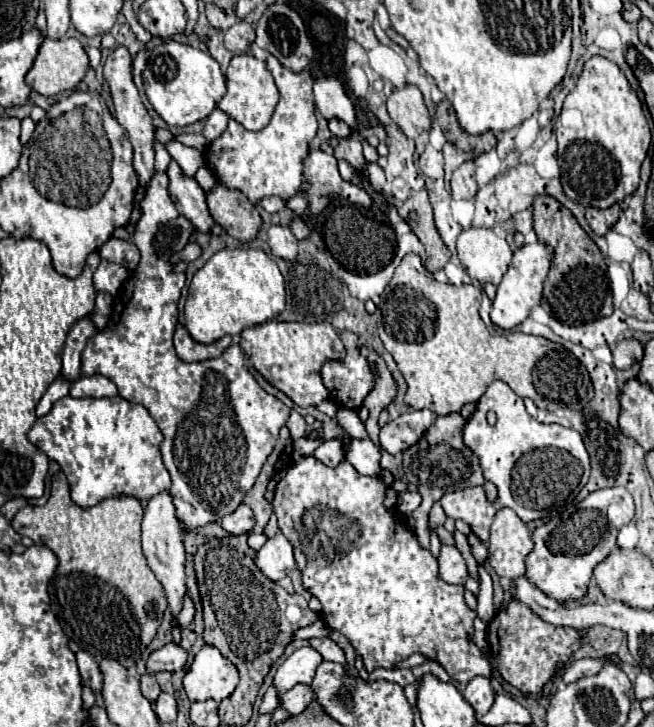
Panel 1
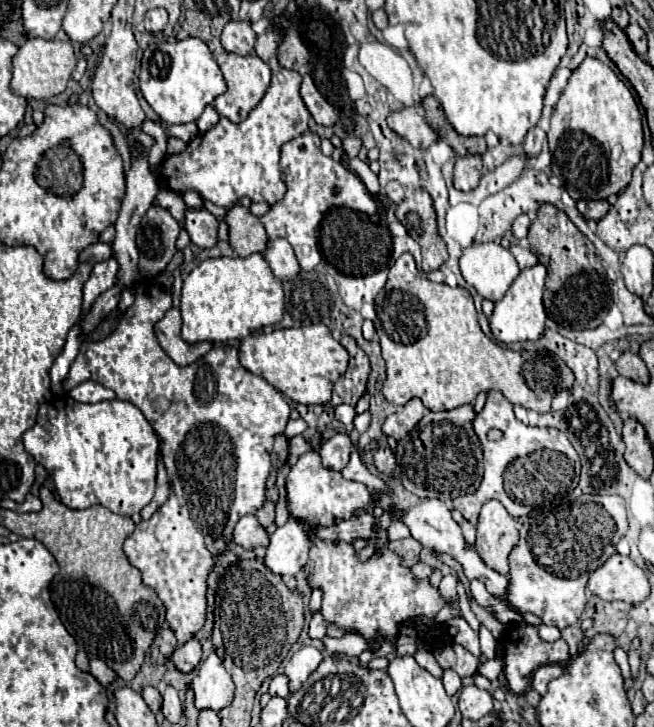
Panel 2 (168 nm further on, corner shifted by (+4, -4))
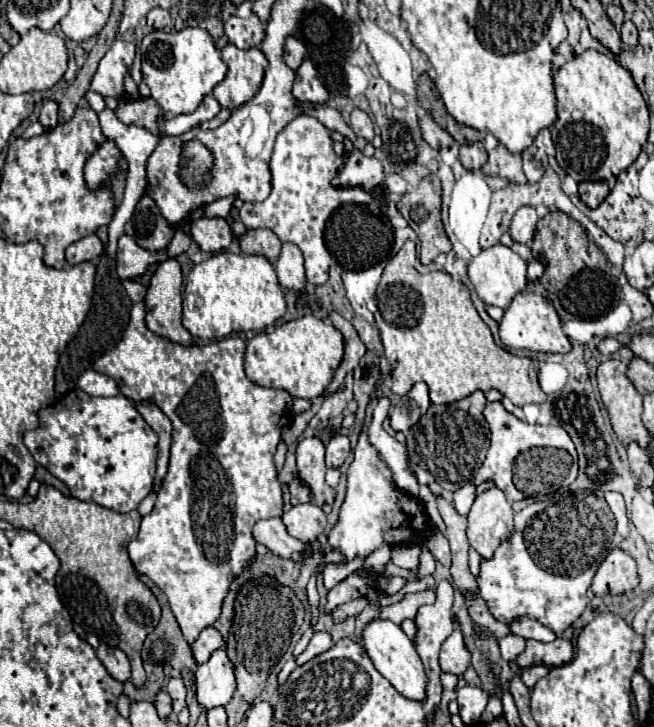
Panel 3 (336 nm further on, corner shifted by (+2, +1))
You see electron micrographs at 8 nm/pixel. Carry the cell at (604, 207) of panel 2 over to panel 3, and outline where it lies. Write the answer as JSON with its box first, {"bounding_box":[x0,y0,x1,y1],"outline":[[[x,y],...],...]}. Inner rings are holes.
{"bounding_box":[578,181,610,207],"outline":[[[582,181],[578,183],[578,195],[588,207],[598,207],[606,195],[610,193],[610,187],[606,181]]]}

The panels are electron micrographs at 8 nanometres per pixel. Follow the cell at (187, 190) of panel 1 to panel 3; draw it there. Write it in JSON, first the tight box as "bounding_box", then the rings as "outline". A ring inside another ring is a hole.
{"bounding_box":[190,217,234,253],"outline":[[[202,217],[198,221],[192,221],[190,233],[192,233],[192,239],[198,243],[198,247],[202,251],[210,251],[210,253],[218,253],[218,251],[226,249],[234,239],[234,233],[232,233],[228,221],[218,219],[218,217],[214,217],[214,219]]]}

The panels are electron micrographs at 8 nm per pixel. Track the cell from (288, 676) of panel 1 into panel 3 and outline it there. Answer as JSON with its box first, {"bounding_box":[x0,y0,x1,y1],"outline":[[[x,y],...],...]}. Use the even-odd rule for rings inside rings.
{"bounding_box":[296,631,334,665],"outline":[[[316,631],[314,637],[310,639],[308,647],[296,657],[296,663],[298,663],[298,665],[304,665],[304,663],[310,661],[312,657],[316,657],[316,655],[328,651],[332,645],[334,645],[334,641],[332,641],[332,635],[330,635],[330,633],[326,633],[326,631]]]}

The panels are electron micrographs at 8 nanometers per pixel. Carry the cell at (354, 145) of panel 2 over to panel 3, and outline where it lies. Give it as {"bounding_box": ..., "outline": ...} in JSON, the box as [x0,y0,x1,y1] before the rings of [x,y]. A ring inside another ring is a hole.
{"bounding_box":[350,109,374,143],"outline":[[[354,109],[352,115],[350,115],[350,127],[352,127],[356,137],[364,137],[368,143],[372,141],[372,137],[374,137],[374,125],[372,125],[372,119],[368,117],[366,111]]]}

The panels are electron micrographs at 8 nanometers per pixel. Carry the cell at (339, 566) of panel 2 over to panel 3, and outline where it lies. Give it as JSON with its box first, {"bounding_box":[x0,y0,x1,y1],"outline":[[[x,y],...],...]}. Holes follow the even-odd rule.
{"bounding_box":[296,437,334,505],"outline":[[[306,437],[300,439],[296,449],[296,461],[298,461],[298,477],[302,483],[310,487],[312,501],[316,505],[332,503],[334,501],[334,489],[326,485],[324,473],[324,443],[318,437]]]}

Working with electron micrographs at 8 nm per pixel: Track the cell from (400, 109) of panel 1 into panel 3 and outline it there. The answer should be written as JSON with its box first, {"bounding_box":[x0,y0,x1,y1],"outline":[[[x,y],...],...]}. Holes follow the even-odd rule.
{"bounding_box":[420,115,456,149],"outline":[[[430,115],[426,117],[426,119],[422,119],[420,121],[420,129],[422,129],[422,137],[424,137],[424,141],[432,147],[432,149],[448,149],[448,147],[452,147],[456,141],[452,139],[452,135],[446,131],[446,129],[442,129]]]}

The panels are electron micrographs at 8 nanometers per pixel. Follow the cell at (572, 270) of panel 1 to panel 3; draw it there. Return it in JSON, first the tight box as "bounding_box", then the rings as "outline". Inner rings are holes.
{"bounding_box":[532,211,616,319],"outline":[[[560,211],[548,213],[538,221],[532,247],[538,247],[534,251],[544,263],[544,277],[540,283],[562,319],[600,319],[612,311],[616,303],[616,285],[610,275],[612,267],[578,221]]]}

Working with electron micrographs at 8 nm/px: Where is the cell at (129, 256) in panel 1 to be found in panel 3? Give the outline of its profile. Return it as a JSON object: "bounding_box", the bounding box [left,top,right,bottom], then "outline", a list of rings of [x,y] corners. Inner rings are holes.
{"bounding_box":[66,233,102,265],"outline":[[[92,233],[88,237],[82,237],[80,241],[72,243],[68,249],[66,249],[66,261],[68,265],[78,265],[78,263],[84,263],[84,261],[96,261],[102,253],[102,241]]]}

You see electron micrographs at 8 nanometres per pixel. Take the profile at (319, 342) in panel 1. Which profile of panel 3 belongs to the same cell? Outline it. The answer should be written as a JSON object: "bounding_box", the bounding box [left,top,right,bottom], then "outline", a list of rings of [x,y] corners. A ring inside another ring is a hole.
{"bounding_box":[246,315,344,399],"outline":[[[314,315],[288,321],[272,333],[260,333],[248,341],[246,347],[246,375],[262,387],[276,387],[288,391],[292,397],[314,399],[326,391],[336,367],[344,355],[342,333]]]}

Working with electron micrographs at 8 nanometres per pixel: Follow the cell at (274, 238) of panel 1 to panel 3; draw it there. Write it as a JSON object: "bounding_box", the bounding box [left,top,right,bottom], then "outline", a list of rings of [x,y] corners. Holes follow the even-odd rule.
{"bounding_box":[276,243,306,291],"outline":[[[292,243],[282,245],[282,253],[276,261],[276,273],[278,273],[278,281],[284,289],[290,289],[290,291],[304,289],[304,285],[306,285],[304,257],[296,245],[292,245]]]}

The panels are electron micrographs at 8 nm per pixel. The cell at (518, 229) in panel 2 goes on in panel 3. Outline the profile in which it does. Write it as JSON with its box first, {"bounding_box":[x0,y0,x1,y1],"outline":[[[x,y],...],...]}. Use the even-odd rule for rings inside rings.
{"bounding_box":[510,207,538,243],"outline":[[[520,207],[512,219],[510,225],[510,237],[516,243],[532,243],[534,233],[536,233],[536,223],[538,223],[538,215],[534,207]]]}

